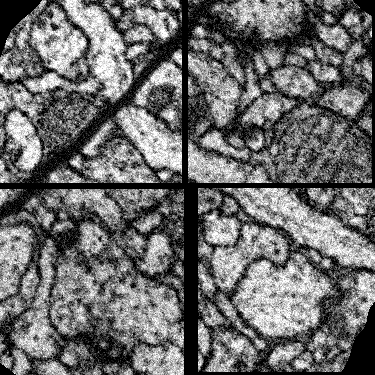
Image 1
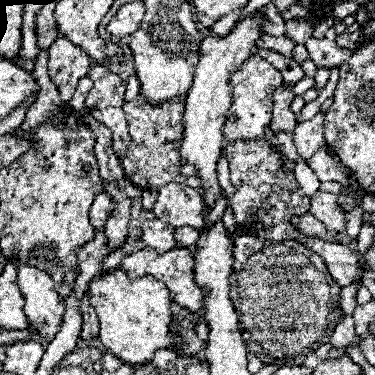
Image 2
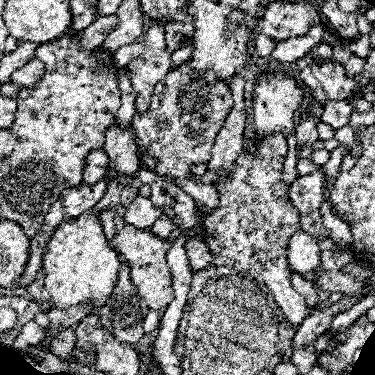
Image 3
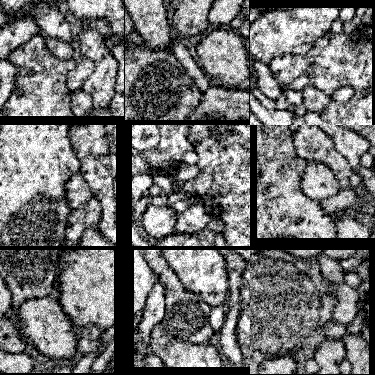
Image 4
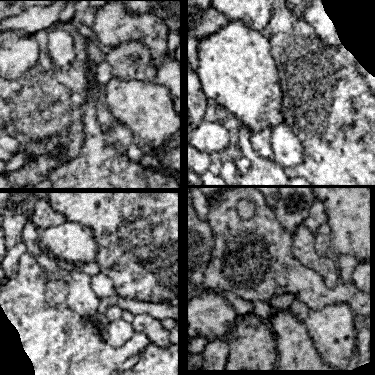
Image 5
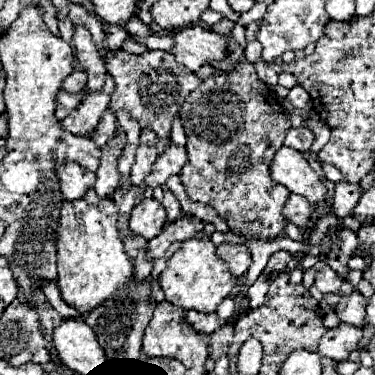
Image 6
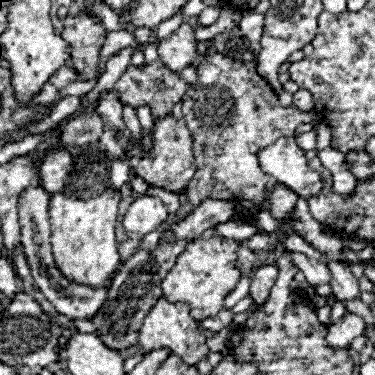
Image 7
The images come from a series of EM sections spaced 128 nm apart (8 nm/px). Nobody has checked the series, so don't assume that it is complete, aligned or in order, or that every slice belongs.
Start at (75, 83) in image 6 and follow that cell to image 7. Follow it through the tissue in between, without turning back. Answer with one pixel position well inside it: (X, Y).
(67, 76)

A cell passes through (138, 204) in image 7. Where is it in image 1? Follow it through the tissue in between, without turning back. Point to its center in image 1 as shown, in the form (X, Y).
(220, 230)

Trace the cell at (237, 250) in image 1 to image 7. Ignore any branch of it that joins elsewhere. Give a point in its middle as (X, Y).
(203, 275)

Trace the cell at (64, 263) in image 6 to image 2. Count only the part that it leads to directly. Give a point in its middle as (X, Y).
(136, 316)

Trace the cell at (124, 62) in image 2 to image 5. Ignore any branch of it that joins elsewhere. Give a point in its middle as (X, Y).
(330, 328)

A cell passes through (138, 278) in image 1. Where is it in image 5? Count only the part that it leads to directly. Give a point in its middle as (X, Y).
(327, 103)

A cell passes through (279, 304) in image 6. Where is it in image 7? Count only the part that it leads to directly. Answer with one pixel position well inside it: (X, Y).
(284, 338)

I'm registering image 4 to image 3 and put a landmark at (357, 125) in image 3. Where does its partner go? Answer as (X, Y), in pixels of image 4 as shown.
(316, 70)

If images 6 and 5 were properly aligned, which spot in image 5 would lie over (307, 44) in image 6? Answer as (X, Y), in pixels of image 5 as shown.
(119, 370)

